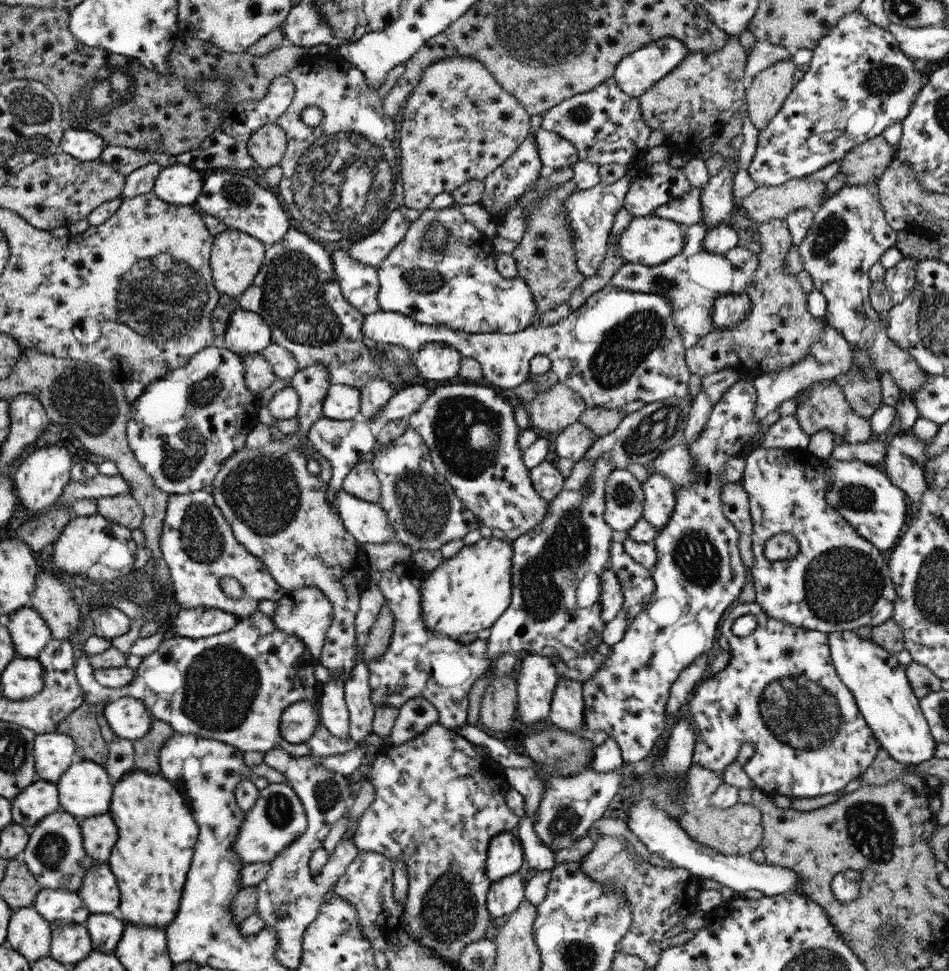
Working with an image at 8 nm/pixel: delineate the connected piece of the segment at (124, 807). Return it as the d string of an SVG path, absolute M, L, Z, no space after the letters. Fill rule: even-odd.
M136 768L124 774L118 781L109 813L113 821L117 823L120 836L107 863L120 884L120 908L124 921L128 924L166 930L177 917L181 907L185 882L192 868L194 847L200 832L198 823L194 820L186 799L178 792L178 788L172 781L159 772L148 773Z

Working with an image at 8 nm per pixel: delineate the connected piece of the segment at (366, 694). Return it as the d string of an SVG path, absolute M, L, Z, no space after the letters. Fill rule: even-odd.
M360 661L353 670L350 680L345 681L345 704L349 710L349 736L361 744L373 732L372 724L377 707L372 703L370 673L366 663Z

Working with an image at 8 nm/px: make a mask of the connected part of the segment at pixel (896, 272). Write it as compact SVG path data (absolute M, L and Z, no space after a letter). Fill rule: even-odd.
M903 258L891 270L886 269L883 283L890 292L892 302L902 302L910 294L916 284L915 270L918 263L917 259Z

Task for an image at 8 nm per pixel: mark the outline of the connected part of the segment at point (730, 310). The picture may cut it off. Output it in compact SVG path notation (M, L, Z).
M748 293L724 294L720 298L714 298L712 322L715 328L734 328L738 322L746 318L748 312L750 312Z

